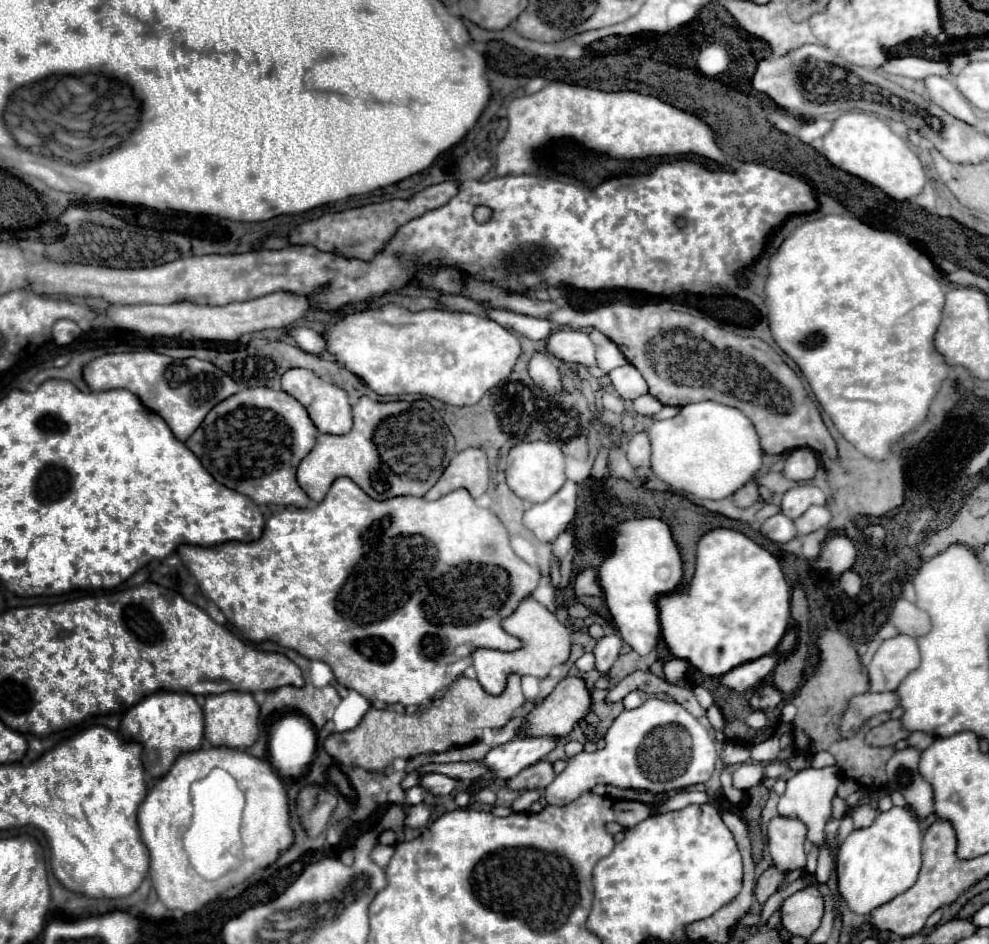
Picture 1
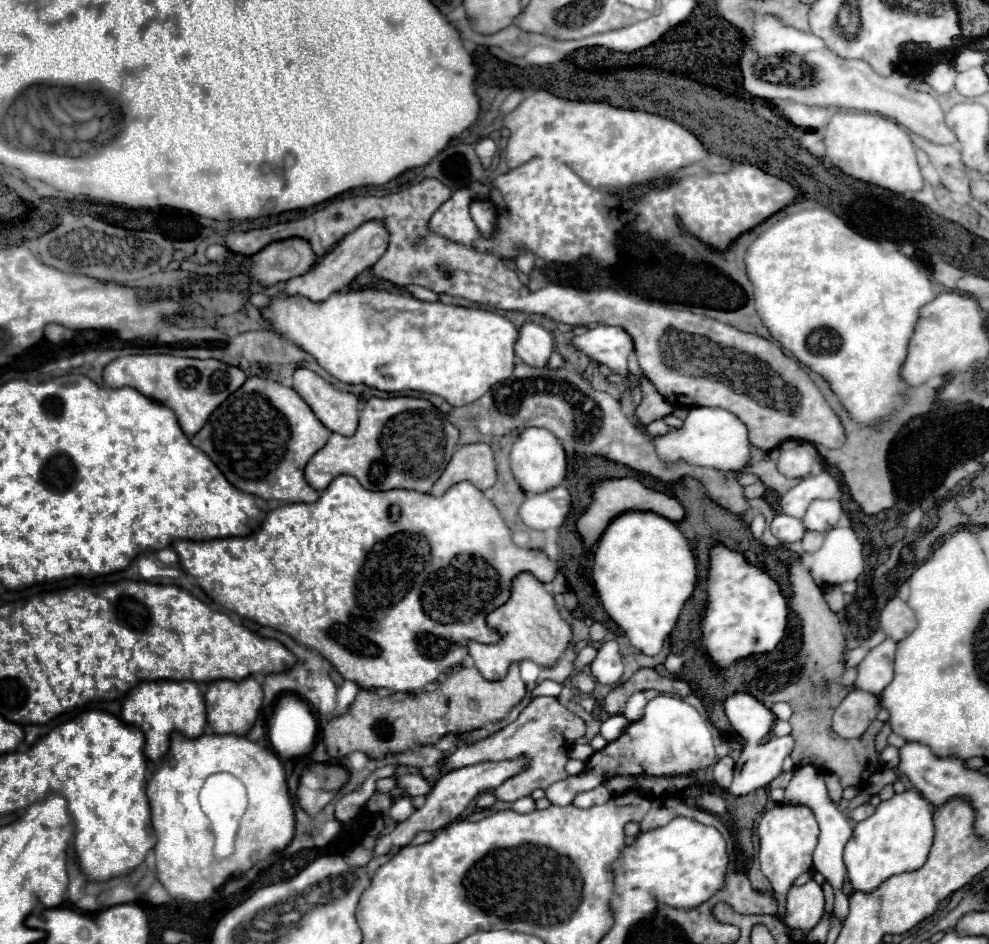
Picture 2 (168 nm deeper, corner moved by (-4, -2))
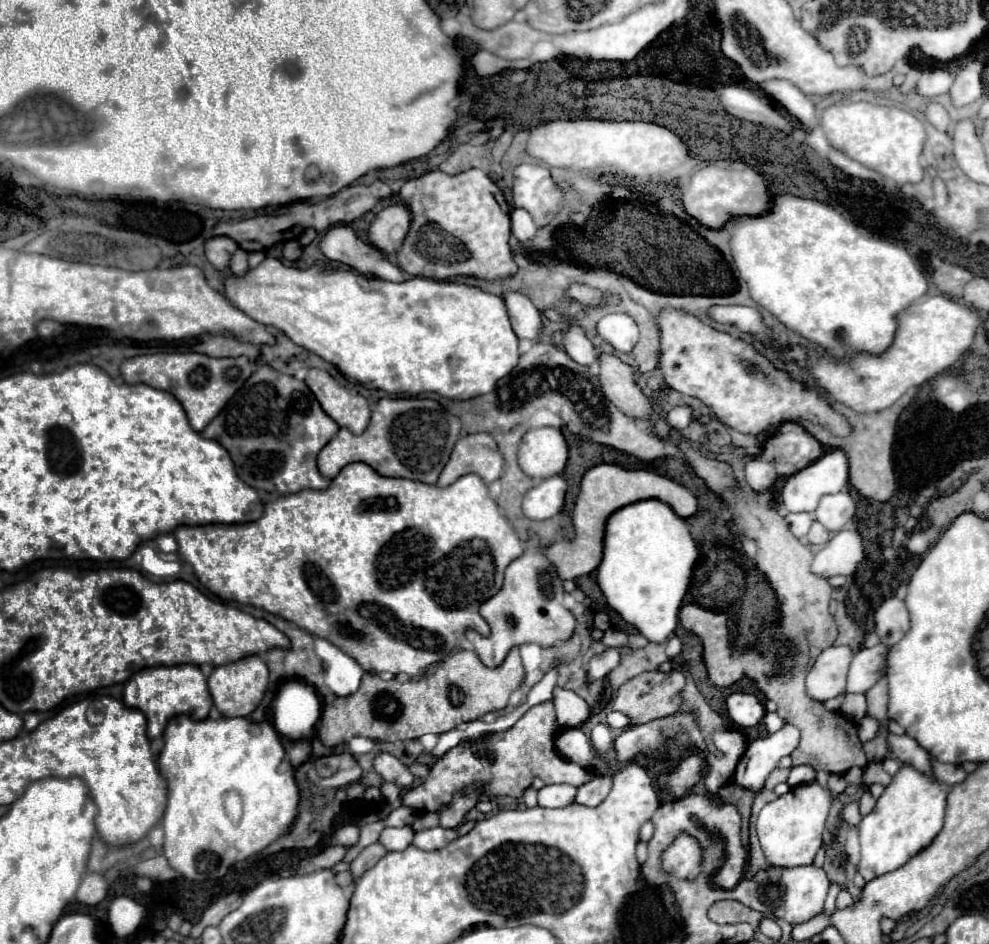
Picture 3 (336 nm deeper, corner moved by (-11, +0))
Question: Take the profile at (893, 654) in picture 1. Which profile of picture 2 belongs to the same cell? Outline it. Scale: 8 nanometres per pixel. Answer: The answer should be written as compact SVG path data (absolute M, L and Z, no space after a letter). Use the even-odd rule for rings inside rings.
M883 640L875 646L857 666L857 678L853 686L857 690L865 690L871 694L879 694L893 678L893 658L895 658L897 642Z

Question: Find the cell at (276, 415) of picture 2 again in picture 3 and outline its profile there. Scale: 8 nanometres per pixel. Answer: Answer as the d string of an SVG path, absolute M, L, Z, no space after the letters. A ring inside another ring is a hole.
M260 366L234 394L234 398L224 406L224 410L206 426L202 436L214 438L230 452L242 482L246 482L256 490L266 490L266 492L276 490L278 494L288 496L308 488L312 490L328 488L330 480L320 476L316 468L316 456L334 438L336 432L338 432L338 424L328 414L324 414L318 400L314 398L314 394L304 382L286 376L270 366Z

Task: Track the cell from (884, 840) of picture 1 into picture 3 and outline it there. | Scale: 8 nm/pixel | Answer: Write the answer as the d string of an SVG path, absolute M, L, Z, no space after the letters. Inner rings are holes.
M906 764L898 770L898 774L892 778L892 784L886 786L884 794L878 798L874 810L858 824L862 846L858 872L866 882L904 866L912 856L932 844L944 826L946 794L948 786L940 780L924 776Z

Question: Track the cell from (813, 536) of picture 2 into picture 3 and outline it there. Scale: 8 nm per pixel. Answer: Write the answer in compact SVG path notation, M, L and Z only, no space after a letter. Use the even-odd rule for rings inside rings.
M814 524L810 528L810 534L808 534L808 542L810 544L824 544L828 540L828 532L820 526L820 524Z

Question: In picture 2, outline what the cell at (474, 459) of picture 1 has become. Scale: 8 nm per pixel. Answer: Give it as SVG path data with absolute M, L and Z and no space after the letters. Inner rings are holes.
M483 442L465 444L455 450L453 458L443 470L443 476L433 484L431 494L441 496L453 484L463 480L473 482L479 490L487 490L495 484L495 478L497 478L495 460L489 444L483 444Z

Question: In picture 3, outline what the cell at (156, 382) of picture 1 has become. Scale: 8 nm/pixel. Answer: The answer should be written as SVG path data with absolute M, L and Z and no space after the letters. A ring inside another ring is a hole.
M196 352L186 354L144 354L134 356L122 362L120 374L126 380L126 384L138 384L144 382L152 388L166 390L176 396L176 400L184 406L190 426L196 432L202 432L214 416L226 406L226 402L242 388L242 384L250 378L254 372L248 358L210 358Z

